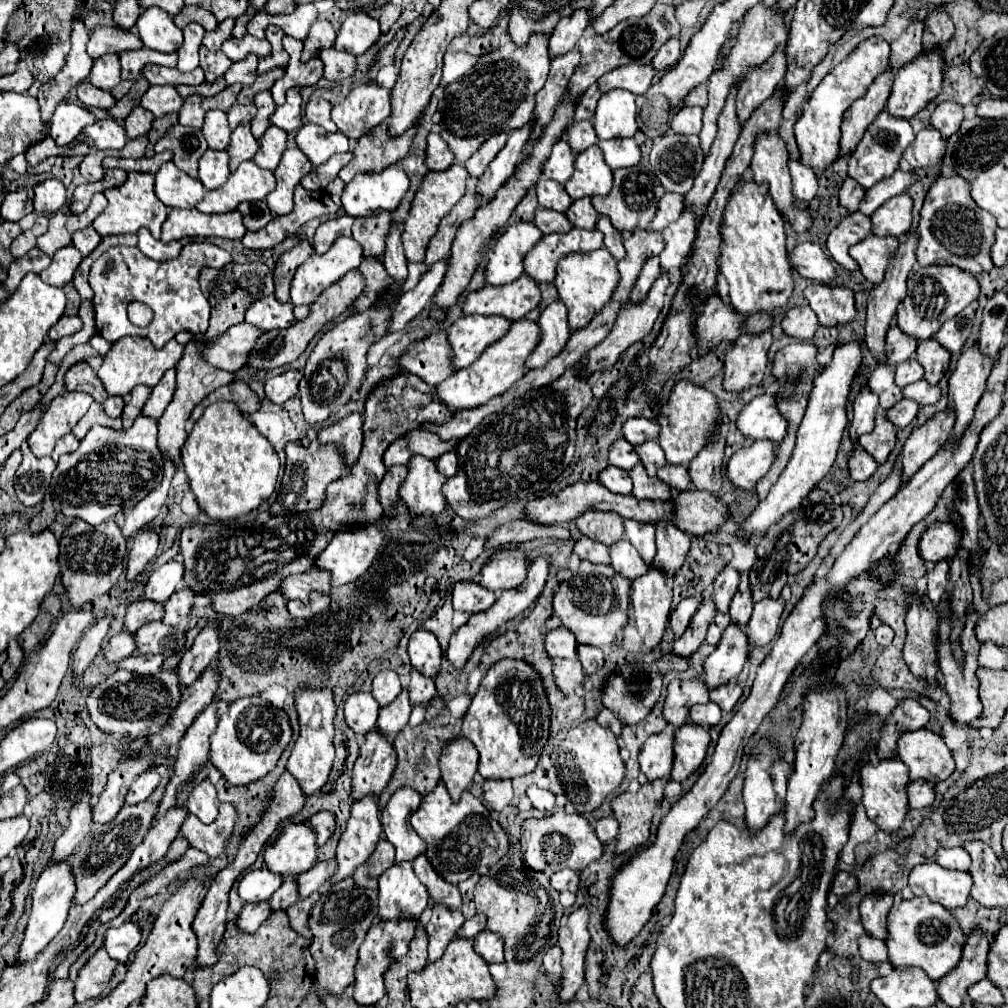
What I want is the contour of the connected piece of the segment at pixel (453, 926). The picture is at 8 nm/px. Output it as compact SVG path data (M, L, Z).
M434 906L434 914L426 924L428 934L428 956L430 962L440 960L446 946L456 938L458 928L464 924L460 910L444 910L444 906Z

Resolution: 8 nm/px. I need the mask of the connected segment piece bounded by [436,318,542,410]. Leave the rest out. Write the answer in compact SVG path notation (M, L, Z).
M522 318L520 322L514 322L508 334L500 338L500 342L494 342L492 348L488 348L472 366L458 370L452 378L448 378L448 382L442 382L440 386L436 386L436 394L444 404L448 404L454 410L466 410L466 408L476 408L486 404L488 400L508 392L518 380L524 378L524 374L528 372L526 360L538 346L540 338L542 338L542 332L536 322L530 322L526 318Z

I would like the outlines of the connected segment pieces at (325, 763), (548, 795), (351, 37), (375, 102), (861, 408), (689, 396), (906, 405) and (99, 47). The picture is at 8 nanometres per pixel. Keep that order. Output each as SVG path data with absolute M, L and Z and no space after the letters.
M304 690L296 692L296 708L298 708L298 720L300 720L300 736L292 748L292 754L288 758L288 772L296 778L300 788L306 796L318 792L326 782L328 774L334 762L334 726L332 720L336 716L336 706L332 700L332 690Z
M530 786L530 788L526 790L526 794L528 794L528 798L532 800L532 804L534 804L536 810L540 810L540 812L550 812L550 810L554 808L556 798L554 798L552 792L540 790L538 786Z
M356 12L342 22L334 48L360 56L366 54L378 42L378 38L380 38L380 22L364 12Z
M364 84L350 90L346 100L332 108L332 120L352 144L358 142L362 134L382 124L388 116L390 92L376 84Z
M864 388L854 400L854 418L848 428L852 444L858 444L858 438L862 434L868 434L874 430L876 408L878 408L878 398L868 388Z
M680 380L672 390L670 400L660 408L660 416L658 416L658 422L662 426L658 444L662 446L668 464L688 466L696 458L696 454L708 444L708 440L716 434L718 420L720 420L718 398L706 388L694 386L688 380Z
M904 398L904 400L900 400L896 406L892 406L892 410L886 412L886 418L888 418L896 428L904 428L904 426L908 426L908 424L916 418L918 410L920 410L920 404Z
M118 26L112 28L94 28L90 32L90 42L88 42L88 54L96 60L108 52L120 54L124 50L140 50L142 42L138 36L134 36L128 30L122 30Z

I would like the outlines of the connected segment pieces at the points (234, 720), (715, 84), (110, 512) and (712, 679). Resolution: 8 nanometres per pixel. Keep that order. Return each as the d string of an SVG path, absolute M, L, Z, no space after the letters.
M260 696L240 698L230 704L230 710L220 718L216 732L210 738L210 762L226 776L228 782L244 786L264 778L276 768L276 762L292 738L288 714L274 708Z
M756 6L756 10L750 10L744 16L744 22L740 26L740 34L736 38L734 48L724 58L722 68L718 72L714 72L712 78L708 80L708 108L704 110L704 126L702 126L702 132L698 134L704 156L708 156L710 146L712 146L712 142L716 138L718 116L724 110L724 104L726 104L726 98L730 96L730 90L734 86L738 86L740 82L744 82L744 78L752 70L756 70L758 66L762 66L772 56L772 52L776 50L776 44L786 42L786 38L788 38L788 30L784 30L784 22L780 22L780 18L776 18L774 10L764 10L764 6Z
M138 416L128 430L114 430L100 424L92 426L80 442L80 448L60 456L54 470L50 488L60 512L98 526L116 514L132 510L132 506L146 498L164 476L164 460L156 444L156 434L158 422L146 416Z
M730 624L728 630L724 630L724 638L716 646L716 650L704 662L704 684L714 690L738 678L744 668L748 648L750 642L744 630L740 630L736 624Z

